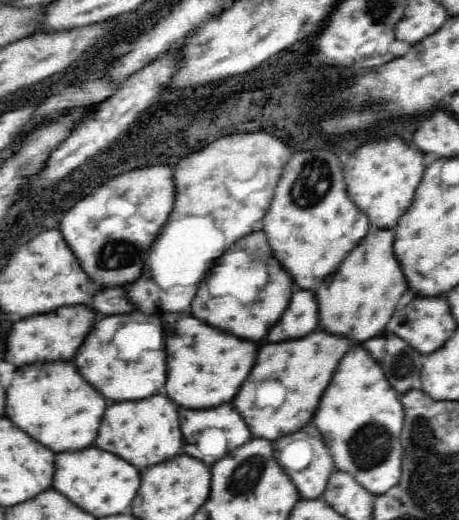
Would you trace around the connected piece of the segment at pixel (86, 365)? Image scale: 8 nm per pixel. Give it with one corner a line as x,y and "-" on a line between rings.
138,311
106,317
92,327
92,333
88,333
88,337
84,339
84,345
80,345
80,349
76,351
76,357
74,357
76,369
80,369
80,375
84,377
84,381
88,381
98,393
102,393
104,399
138,401
138,399
152,397
152,395
164,391
166,352
161,351
163,349
159,349
159,353
144,353
138,363
124,363
118,359
118,349
113,343
113,335
116,333
116,329
122,327
122,323
144,321
144,319
152,319
152,317
146,317

